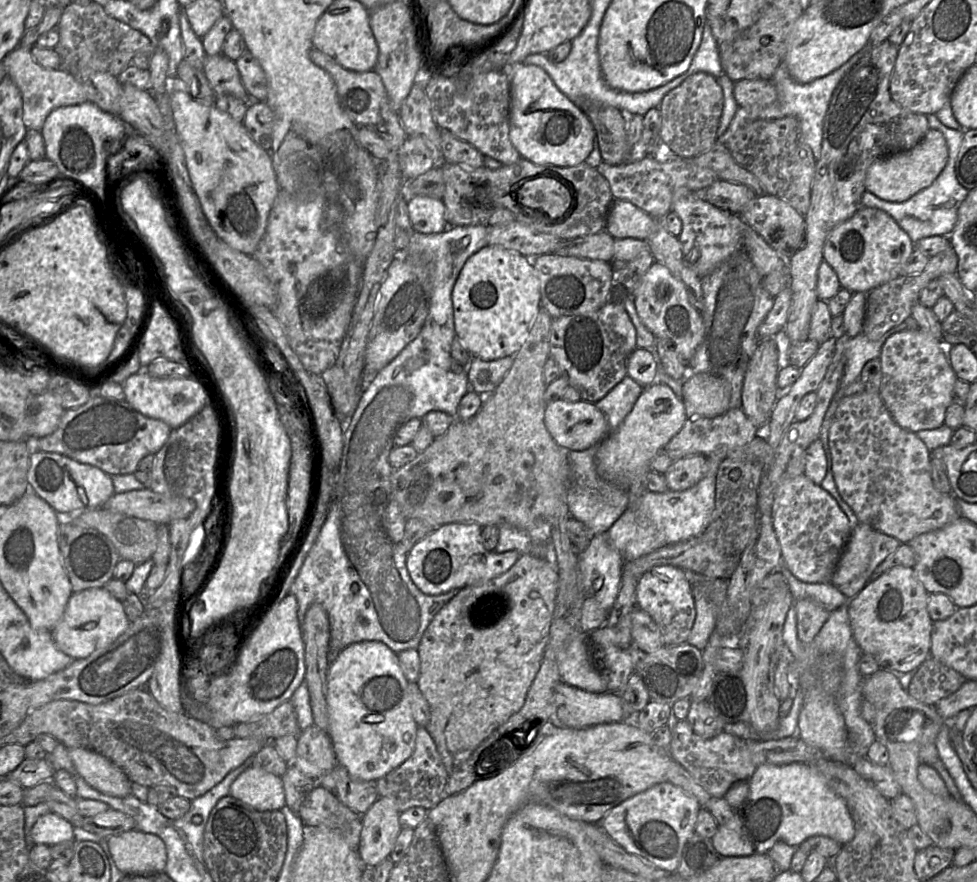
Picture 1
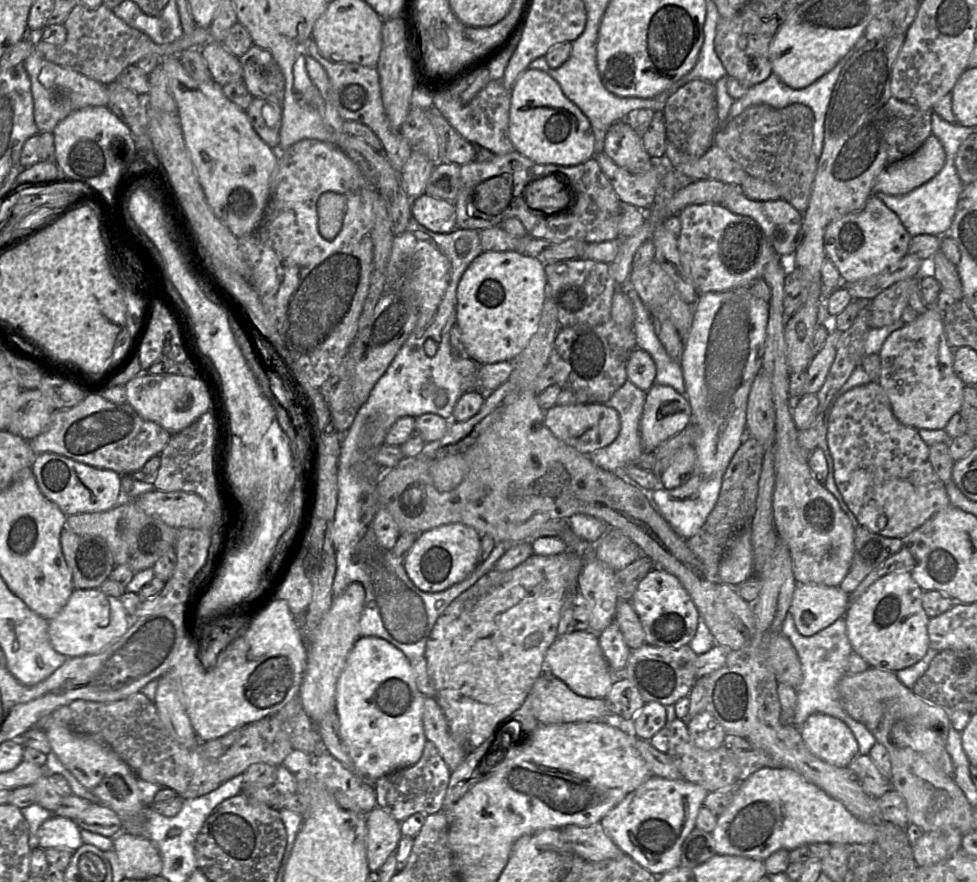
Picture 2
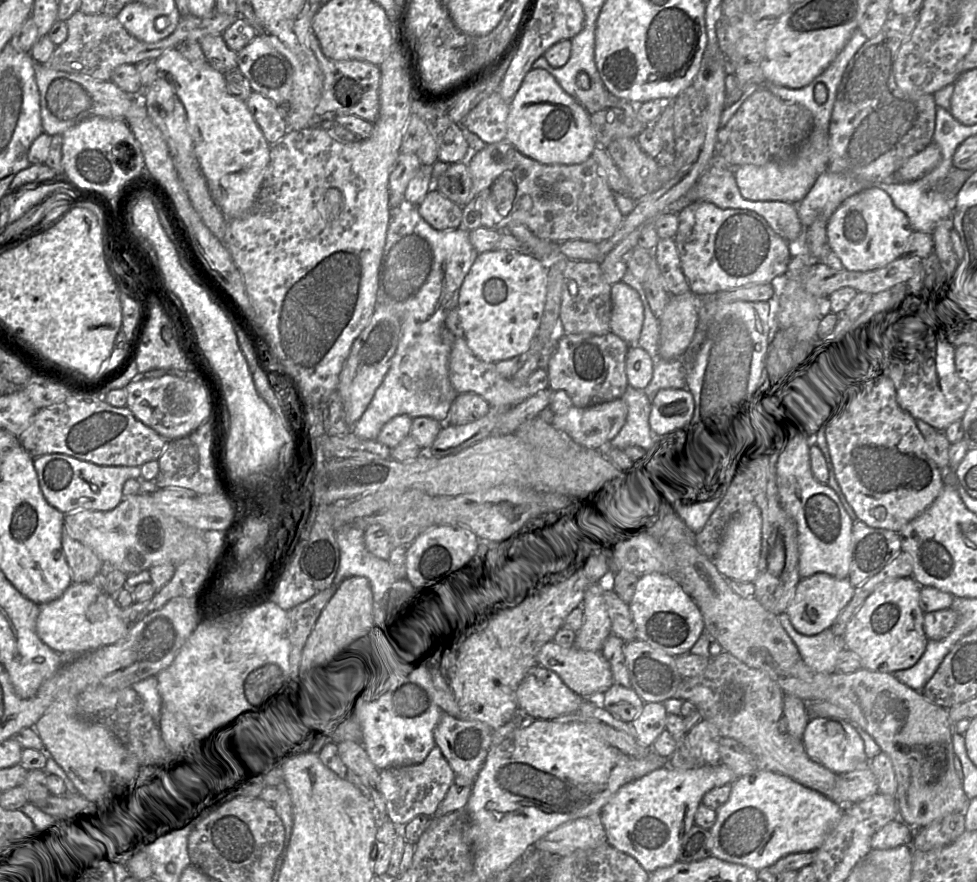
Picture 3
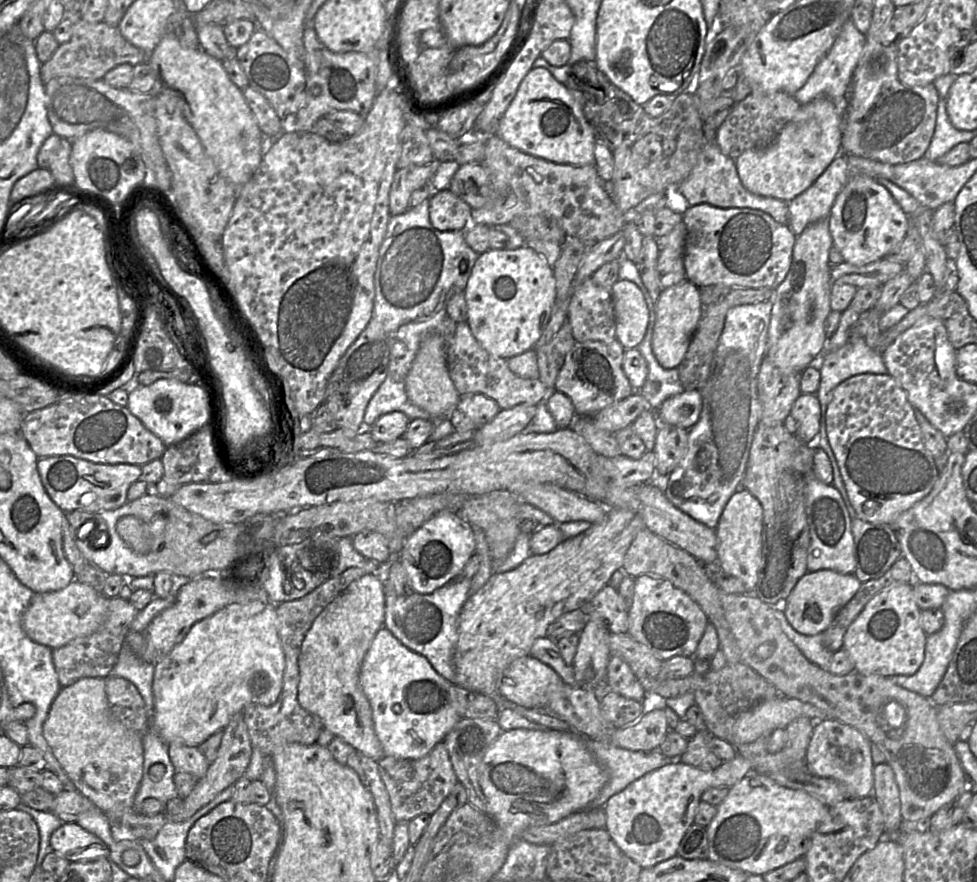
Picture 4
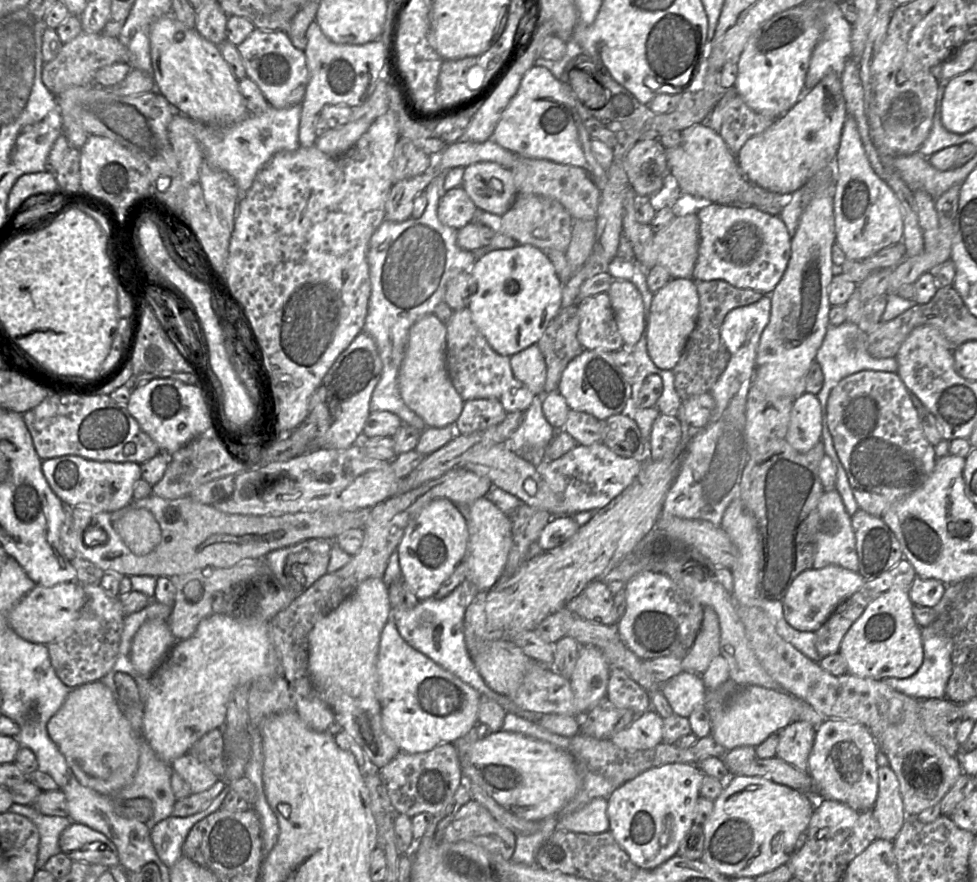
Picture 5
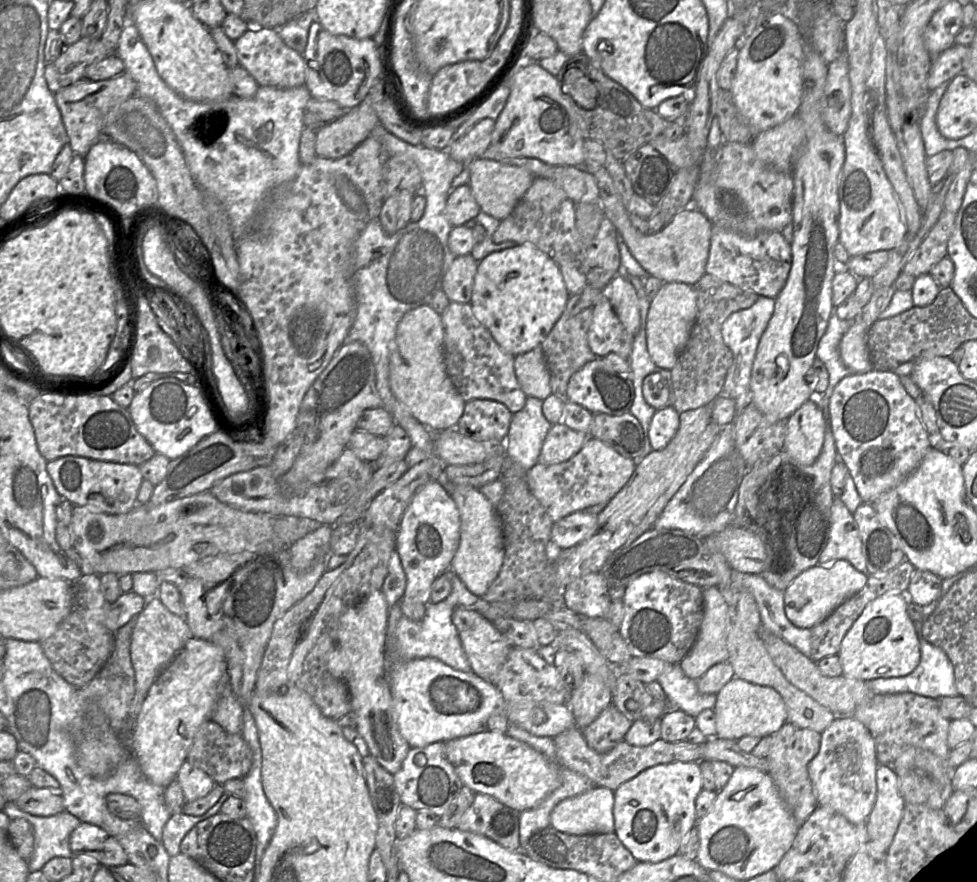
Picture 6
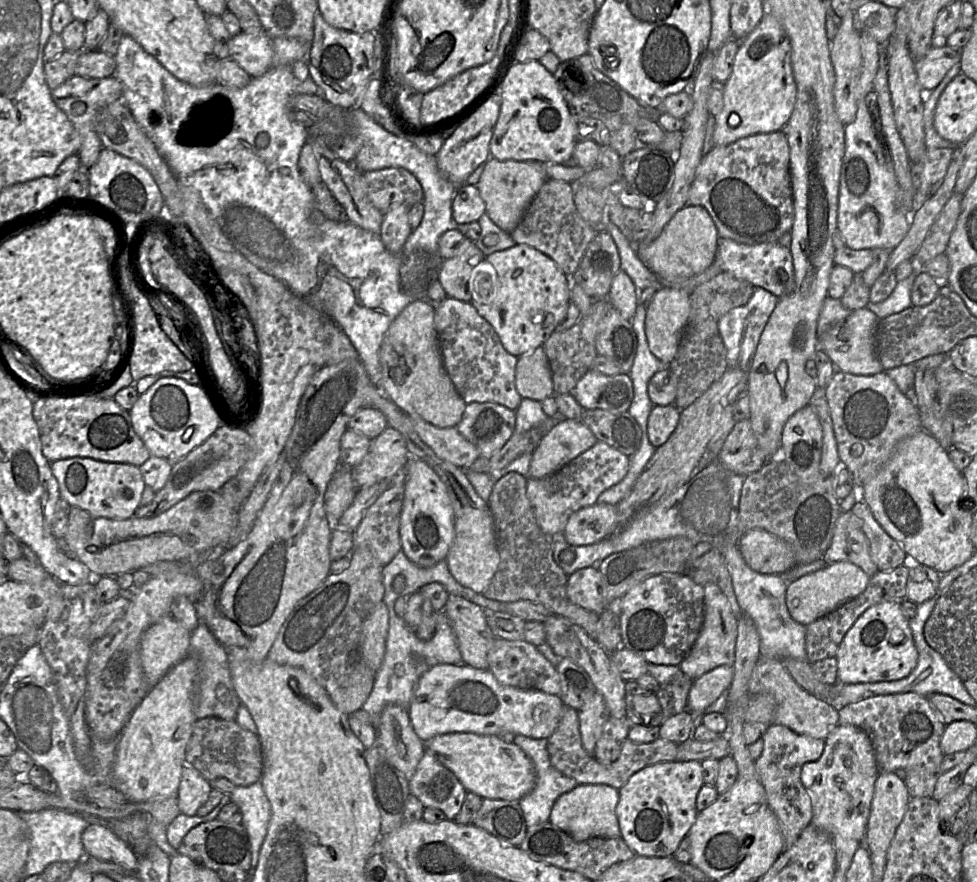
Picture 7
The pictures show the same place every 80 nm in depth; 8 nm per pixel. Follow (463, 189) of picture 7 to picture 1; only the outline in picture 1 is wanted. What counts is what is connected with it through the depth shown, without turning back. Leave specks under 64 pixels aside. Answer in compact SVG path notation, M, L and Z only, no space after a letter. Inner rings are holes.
M415 195L408 201L411 225L416 232L436 234L444 232L448 223L445 219L445 205L441 199Z

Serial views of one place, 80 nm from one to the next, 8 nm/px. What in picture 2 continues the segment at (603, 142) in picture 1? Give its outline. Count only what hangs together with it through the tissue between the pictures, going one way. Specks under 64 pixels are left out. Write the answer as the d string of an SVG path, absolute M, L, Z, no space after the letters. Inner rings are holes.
M626 121L613 123L605 136L604 153L618 166L631 173L642 173L653 166L640 135Z

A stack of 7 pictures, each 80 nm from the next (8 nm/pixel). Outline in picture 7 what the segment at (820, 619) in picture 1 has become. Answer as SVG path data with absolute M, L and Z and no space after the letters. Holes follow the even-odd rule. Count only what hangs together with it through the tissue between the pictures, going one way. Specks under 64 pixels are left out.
M837 561L826 564L819 570L788 583L786 589L788 611L795 621L807 626L847 601L859 596L866 589L869 580L870 577L851 562Z

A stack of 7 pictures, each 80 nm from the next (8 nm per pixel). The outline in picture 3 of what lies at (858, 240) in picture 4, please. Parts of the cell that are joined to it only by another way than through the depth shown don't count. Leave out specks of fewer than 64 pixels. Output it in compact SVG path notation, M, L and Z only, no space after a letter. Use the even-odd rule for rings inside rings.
M869 187L847 198L832 214L827 226L827 243L848 271L871 271L893 262L904 254L912 233L906 215L878 187Z

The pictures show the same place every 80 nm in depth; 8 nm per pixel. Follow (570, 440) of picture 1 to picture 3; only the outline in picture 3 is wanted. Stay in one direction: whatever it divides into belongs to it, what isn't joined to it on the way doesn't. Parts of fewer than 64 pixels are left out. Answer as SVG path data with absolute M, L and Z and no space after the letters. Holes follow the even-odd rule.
M616 399L608 403L580 408L572 406L567 412L555 414L551 425L565 432L576 443L591 449L600 450L619 434L628 415L627 404L622 399Z

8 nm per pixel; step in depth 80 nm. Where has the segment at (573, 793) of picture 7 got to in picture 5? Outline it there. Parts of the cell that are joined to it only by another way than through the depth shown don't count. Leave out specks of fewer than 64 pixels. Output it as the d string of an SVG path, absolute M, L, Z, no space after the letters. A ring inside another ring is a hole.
M595 798L581 809L558 819L558 830L598 834L609 831L606 798Z

